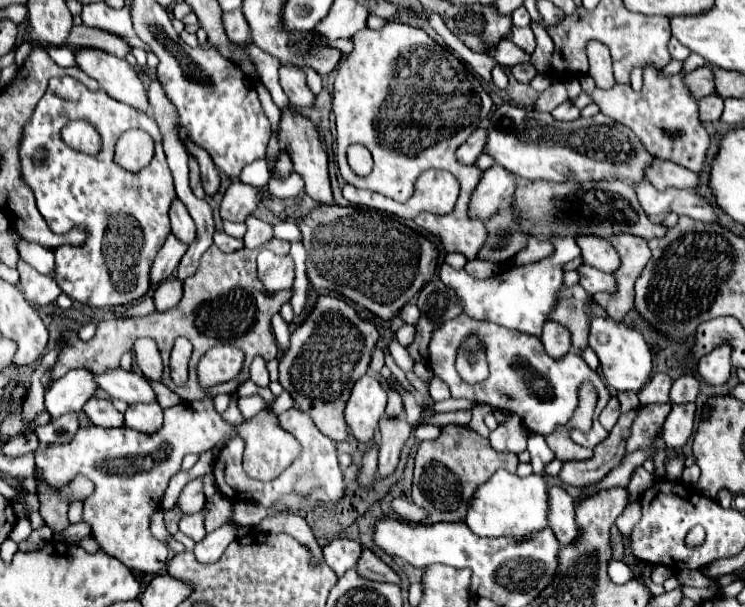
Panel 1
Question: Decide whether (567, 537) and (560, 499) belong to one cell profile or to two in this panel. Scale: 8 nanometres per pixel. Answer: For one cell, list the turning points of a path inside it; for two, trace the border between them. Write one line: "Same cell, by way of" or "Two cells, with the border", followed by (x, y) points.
Same cell, by way of (569, 536), (560, 516)

